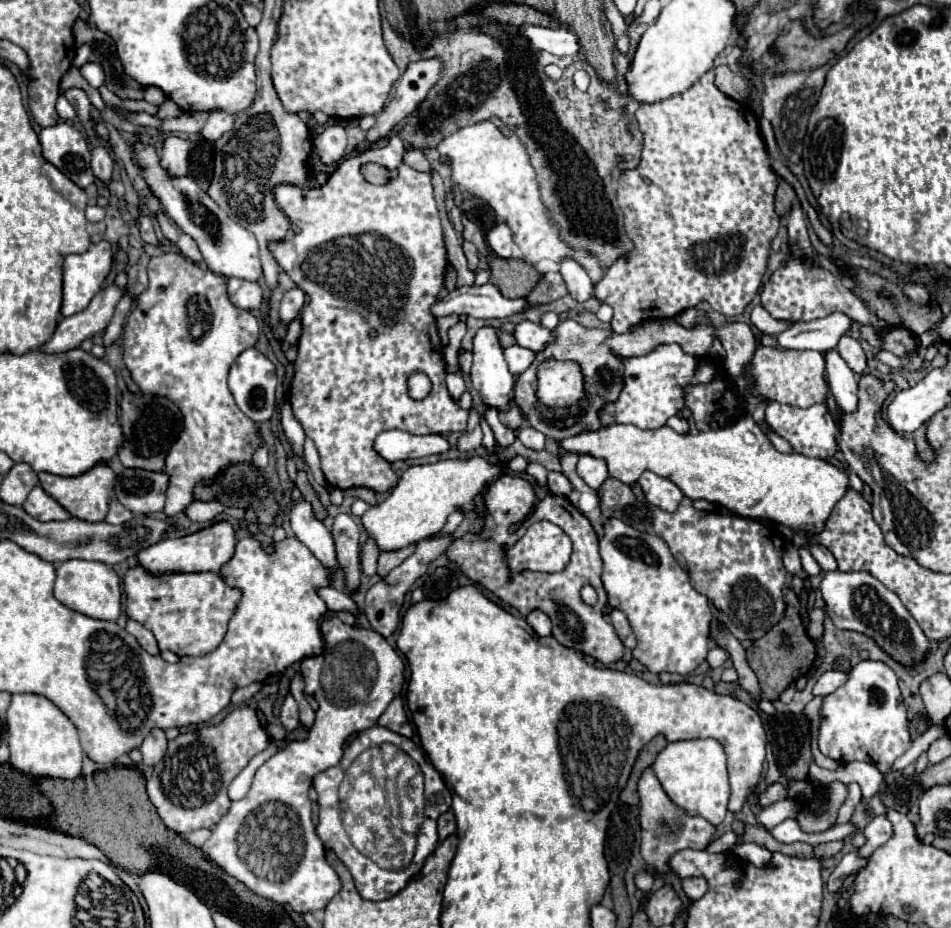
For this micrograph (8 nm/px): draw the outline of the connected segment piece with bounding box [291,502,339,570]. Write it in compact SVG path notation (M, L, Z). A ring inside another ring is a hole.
M301 502L291 508L291 528L297 540L303 542L325 568L329 570L339 568L333 534L323 526L321 520L313 516L311 506L307 502Z

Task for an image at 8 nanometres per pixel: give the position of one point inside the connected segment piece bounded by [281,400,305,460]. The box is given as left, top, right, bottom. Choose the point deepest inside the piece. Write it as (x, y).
(292, 428)

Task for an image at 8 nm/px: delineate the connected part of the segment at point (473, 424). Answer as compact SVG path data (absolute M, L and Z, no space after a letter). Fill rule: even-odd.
M473 406L471 412L469 412L469 426L465 430L465 434L459 438L459 448L465 450L465 452L471 452L475 450L481 440L483 440L483 432L481 432L481 412Z

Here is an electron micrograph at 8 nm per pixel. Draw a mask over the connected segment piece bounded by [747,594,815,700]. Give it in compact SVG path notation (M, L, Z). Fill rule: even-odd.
M789 596L787 598L787 612L783 616L783 620L787 622L779 622L775 628L771 628L763 638L759 638L757 642L753 642L753 646L747 650L747 660L749 666L753 668L753 672L757 674L761 688L763 688L763 698L771 698L777 700L779 694L797 678L805 676L815 660L815 644L809 638L807 630L803 628L801 616L799 616L799 600L797 596Z

